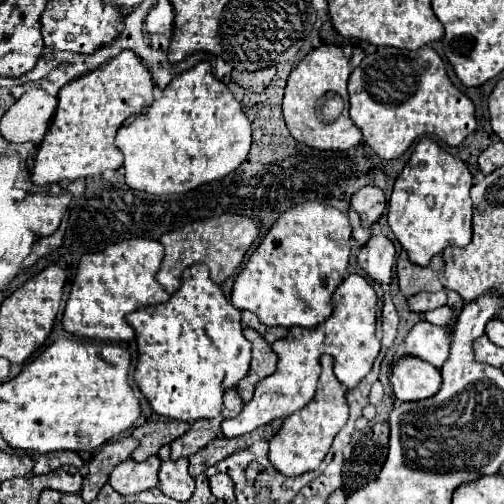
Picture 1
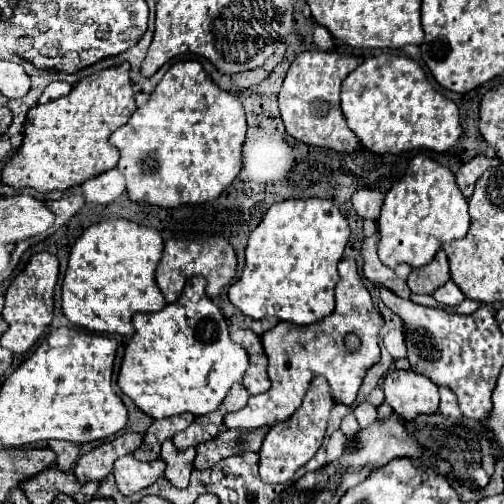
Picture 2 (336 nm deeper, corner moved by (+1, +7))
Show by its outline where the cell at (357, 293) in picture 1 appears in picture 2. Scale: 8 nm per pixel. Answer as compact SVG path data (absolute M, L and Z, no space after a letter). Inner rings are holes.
M342 259L338 263L340 281L336 285L336 309L326 319L312 323L312 325L294 325L280 321L274 329L262 335L264 353L268 357L268 377L272 387L248 399L248 405L240 411L228 413L224 417L224 425L228 429L254 429L254 427L272 427L280 421L286 421L300 405L302 397L314 375L326 377L330 385L330 395L338 399L338 403L352 405L356 401L358 389L366 371L380 361L380 347L378 347L378 333L384 325L382 315L374 309L372 297L364 287L358 265L354 259ZM354 333L360 337L360 347L356 351L348 351L344 345L344 337Z

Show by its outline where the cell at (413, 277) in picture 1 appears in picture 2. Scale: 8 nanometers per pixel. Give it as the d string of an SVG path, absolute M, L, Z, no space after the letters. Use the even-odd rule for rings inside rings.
M442 249L436 253L432 263L412 269L412 273L408 275L408 287L412 293L432 295L446 281L450 281L450 269L448 269L446 253Z

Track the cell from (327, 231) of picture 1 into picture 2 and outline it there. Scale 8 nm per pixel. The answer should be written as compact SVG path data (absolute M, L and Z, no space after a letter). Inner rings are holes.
M288 199L274 203L250 233L242 277L230 285L228 299L254 319L278 317L310 325L334 311L338 261L350 237L348 221L328 199Z

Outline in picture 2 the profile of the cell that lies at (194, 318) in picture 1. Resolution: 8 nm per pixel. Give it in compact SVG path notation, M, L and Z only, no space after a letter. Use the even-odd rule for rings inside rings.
M192 277L186 281L178 301L166 305L158 313L136 313L132 325L136 329L132 341L126 347L122 369L118 375L118 387L128 395L138 409L142 409L152 419L166 419L182 413L192 413L196 417L216 411L234 383L240 383L248 369L248 355L242 345L234 345L228 333L228 323L222 311L204 293L206 281L202 277Z

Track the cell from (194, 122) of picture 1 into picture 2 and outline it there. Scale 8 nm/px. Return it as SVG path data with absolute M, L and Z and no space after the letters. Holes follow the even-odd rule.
M198 61L174 63L148 101L140 105L132 119L110 135L110 145L120 151L118 171L126 179L126 191L136 203L150 203L164 209L180 205L198 205L216 199L240 173L242 143L246 135L246 115L236 95L222 91L202 69Z

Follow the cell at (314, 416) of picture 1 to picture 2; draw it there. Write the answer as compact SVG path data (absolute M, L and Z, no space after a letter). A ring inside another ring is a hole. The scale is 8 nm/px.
M314 377L300 409L296 409L290 419L274 425L262 443L262 449L258 453L260 455L258 465L260 465L260 479L264 483L276 485L276 483L290 481L294 477L294 473L316 455L316 451L320 449L322 439L326 435L326 423L328 423L332 407L334 407L334 399L330 397L326 379Z

